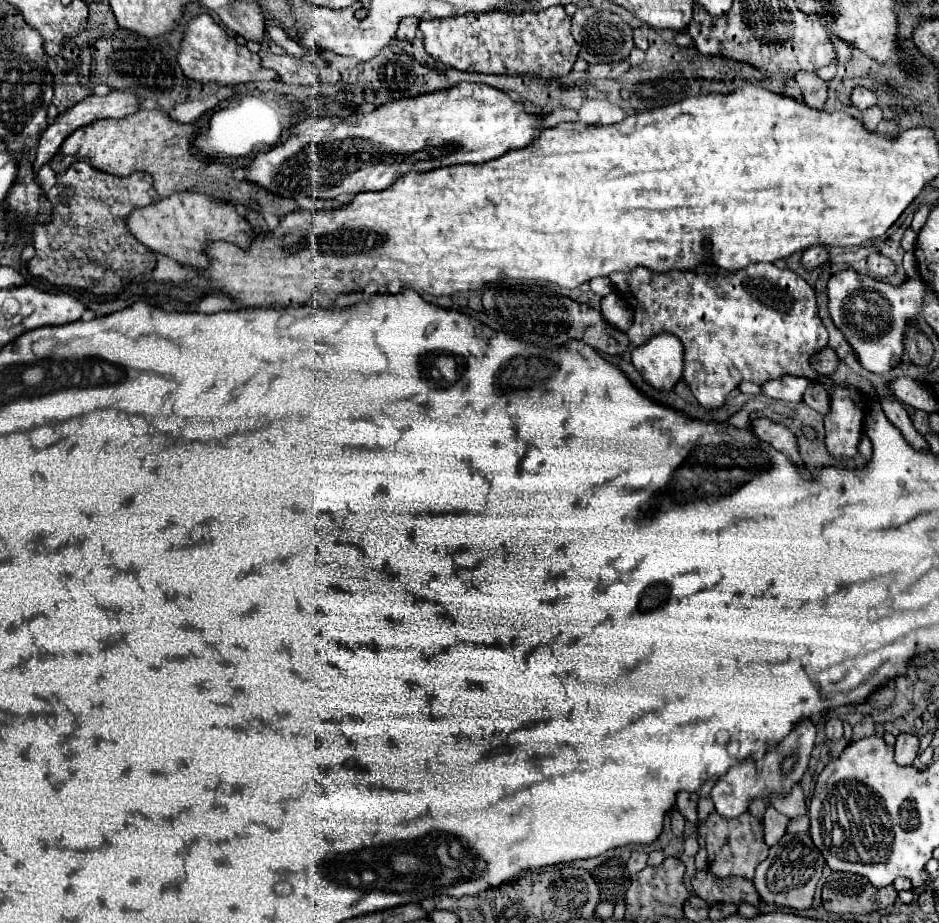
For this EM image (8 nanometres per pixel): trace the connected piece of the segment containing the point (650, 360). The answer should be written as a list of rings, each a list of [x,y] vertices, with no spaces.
[[[655,336],[633,350],[633,366],[647,384],[671,392],[683,374],[683,344],[675,336]]]

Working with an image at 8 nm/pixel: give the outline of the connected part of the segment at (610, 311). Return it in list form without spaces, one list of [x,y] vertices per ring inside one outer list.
[[[615,292],[607,294],[600,304],[600,311],[603,318],[612,326],[619,328],[621,331],[629,330],[633,324],[633,312],[631,306]]]

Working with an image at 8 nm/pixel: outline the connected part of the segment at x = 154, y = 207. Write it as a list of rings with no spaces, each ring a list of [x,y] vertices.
[[[175,192],[173,196],[161,198],[147,208],[139,208],[131,214],[127,224],[131,228],[131,234],[153,252],[169,256],[179,264],[197,270],[209,266],[209,258],[205,254],[207,244],[223,240],[247,250],[255,238],[253,228],[243,216],[237,214],[233,204],[195,192]]]

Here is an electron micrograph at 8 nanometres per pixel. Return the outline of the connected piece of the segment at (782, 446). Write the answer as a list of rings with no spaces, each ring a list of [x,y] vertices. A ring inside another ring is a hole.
[[[755,418],[751,420],[751,428],[753,428],[753,434],[761,440],[761,442],[767,442],[769,446],[773,446],[775,450],[783,452],[793,464],[797,464],[799,468],[805,466],[801,454],[799,454],[799,442],[797,442],[797,436],[783,424],[777,424],[769,418]]]

